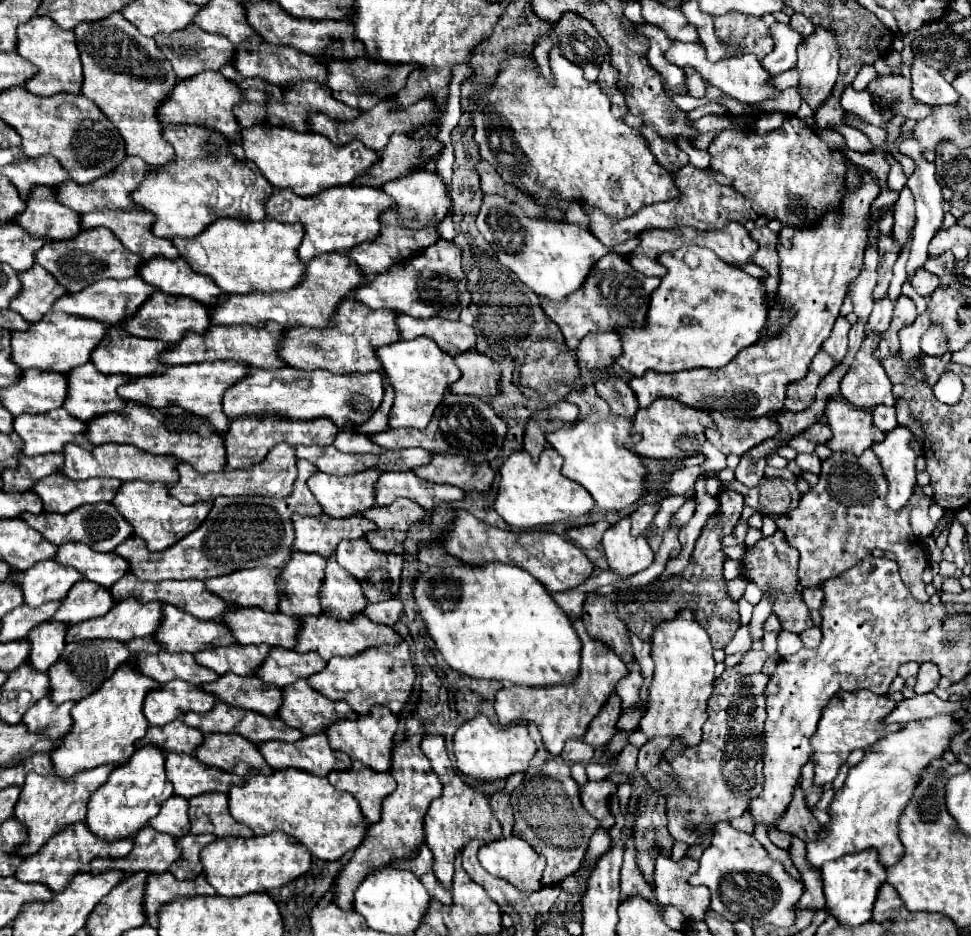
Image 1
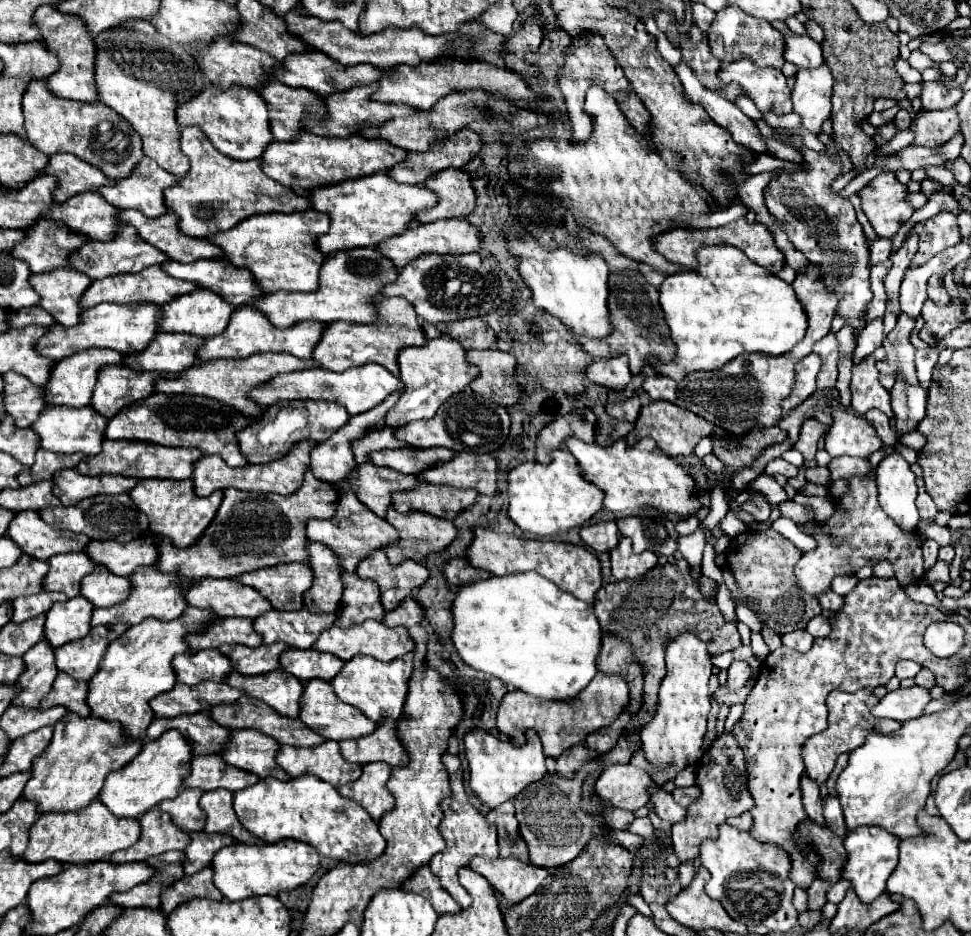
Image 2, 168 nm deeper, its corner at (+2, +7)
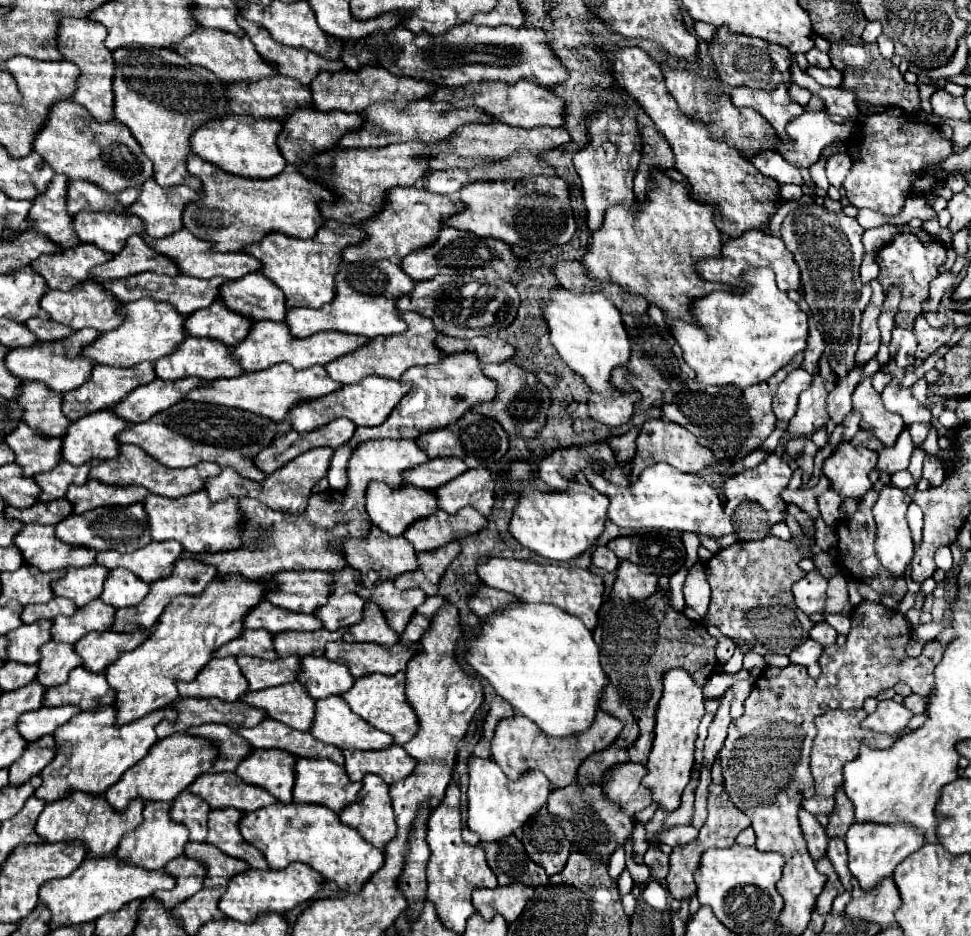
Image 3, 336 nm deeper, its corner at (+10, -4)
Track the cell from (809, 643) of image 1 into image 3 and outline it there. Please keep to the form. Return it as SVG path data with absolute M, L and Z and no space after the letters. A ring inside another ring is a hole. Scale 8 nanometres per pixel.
M820 622L820 624L816 624L816 626L810 630L810 638L814 638L816 642L820 640L824 646L834 644L834 642L836 642L836 636L838 636L838 632L836 632L830 624L826 624L826 622Z

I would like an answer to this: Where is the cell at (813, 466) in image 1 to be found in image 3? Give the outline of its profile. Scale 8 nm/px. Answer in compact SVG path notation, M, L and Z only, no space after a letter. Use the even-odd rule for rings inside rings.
M828 490L826 494L822 494L822 498L818 498L822 520L828 526L836 526L836 522L840 520L840 504L842 504L842 498L834 490Z

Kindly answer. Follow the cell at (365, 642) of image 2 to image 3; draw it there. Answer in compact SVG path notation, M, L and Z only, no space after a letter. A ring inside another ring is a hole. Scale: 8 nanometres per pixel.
M330 642L330 646L326 646L324 656L334 660L334 662L342 662L346 664L346 656L348 656L348 668L350 674L354 678L362 678L368 674L398 674L398 672L406 672L406 666L410 662L410 658L414 654L418 654L420 648L408 648L408 646L374 646L374 644L350 644L350 642Z

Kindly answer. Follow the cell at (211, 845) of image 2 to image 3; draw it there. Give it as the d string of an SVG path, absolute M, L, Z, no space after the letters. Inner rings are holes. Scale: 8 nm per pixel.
M188 842L186 844L186 856L190 858L198 858L198 862L202 862L208 868L206 874L206 888L214 888L214 886L228 886L230 878L248 870L250 866L244 860L232 858L228 854L224 854L220 848L212 846L212 844L196 844L196 842Z

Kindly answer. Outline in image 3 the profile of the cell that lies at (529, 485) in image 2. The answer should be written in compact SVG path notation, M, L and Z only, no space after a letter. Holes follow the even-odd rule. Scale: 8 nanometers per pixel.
M586 480L570 482L570 490L566 490L566 494L538 492L532 490L530 484L522 482L522 496L510 522L510 532L522 546L534 550L536 554L554 562L566 562L580 556L600 538L608 518L606 510L608 498L594 490Z

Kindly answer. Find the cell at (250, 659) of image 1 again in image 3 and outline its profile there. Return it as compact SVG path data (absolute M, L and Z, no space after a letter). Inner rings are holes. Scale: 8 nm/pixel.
M242 656L242 658L238 658L238 666L240 666L242 674L246 676L250 690L254 690L254 692L270 688L270 686L294 682L298 678L298 674L302 672L302 662L300 662L300 658L294 658L294 656L278 658L278 660Z

